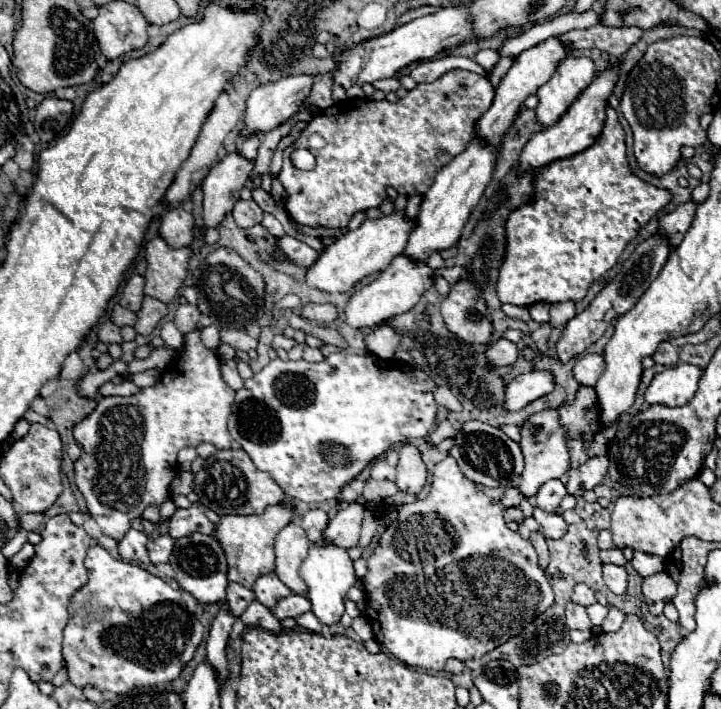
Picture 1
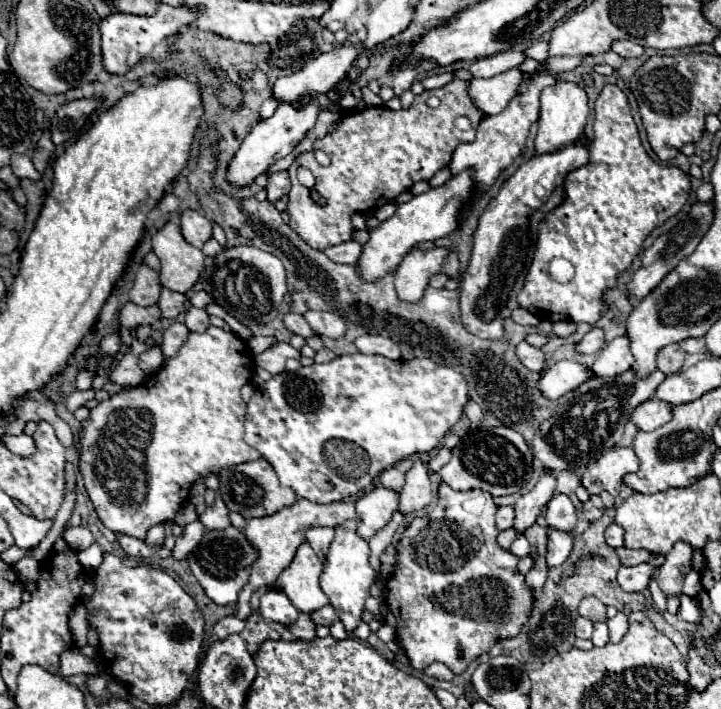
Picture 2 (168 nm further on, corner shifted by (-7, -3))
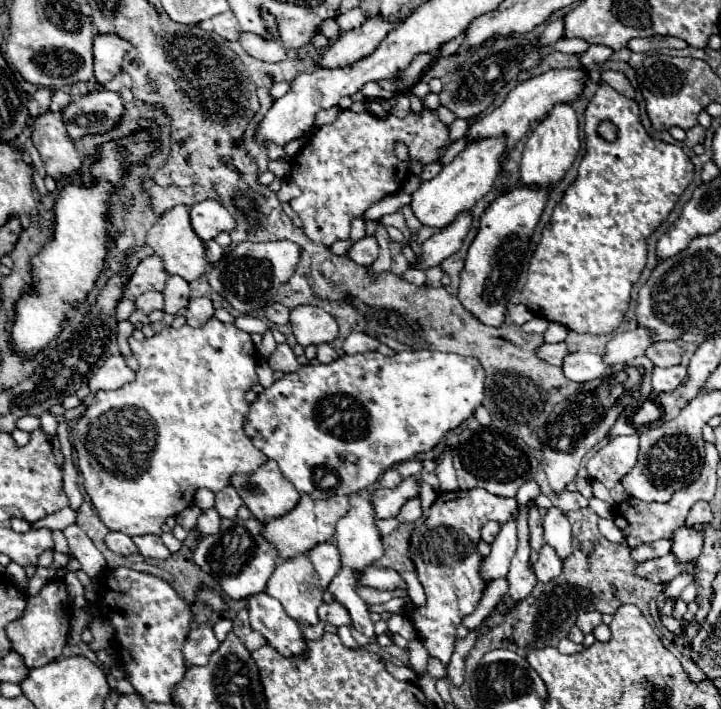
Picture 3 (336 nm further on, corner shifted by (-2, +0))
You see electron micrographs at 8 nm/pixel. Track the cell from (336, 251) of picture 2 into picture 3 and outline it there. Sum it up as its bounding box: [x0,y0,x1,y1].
[349,237,379,267]

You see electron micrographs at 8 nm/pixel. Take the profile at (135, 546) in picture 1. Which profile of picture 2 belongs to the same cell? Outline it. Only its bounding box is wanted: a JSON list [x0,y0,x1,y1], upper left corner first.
[118,536,152,558]

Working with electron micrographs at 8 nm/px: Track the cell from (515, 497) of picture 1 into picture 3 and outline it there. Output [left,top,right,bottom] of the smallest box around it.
[481,521,499,543]

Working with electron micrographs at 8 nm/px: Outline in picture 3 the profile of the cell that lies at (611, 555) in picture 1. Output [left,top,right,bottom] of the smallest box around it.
[633,539,671,561]

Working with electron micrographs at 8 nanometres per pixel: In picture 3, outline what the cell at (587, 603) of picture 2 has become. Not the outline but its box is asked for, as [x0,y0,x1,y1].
[577,611,601,635]

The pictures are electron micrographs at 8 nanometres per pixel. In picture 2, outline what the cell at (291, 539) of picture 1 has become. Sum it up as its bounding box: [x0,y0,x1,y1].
[276,542,328,614]

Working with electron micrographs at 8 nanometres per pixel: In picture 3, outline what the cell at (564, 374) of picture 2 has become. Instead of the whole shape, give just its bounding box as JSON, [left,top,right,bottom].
[563,353,609,383]

